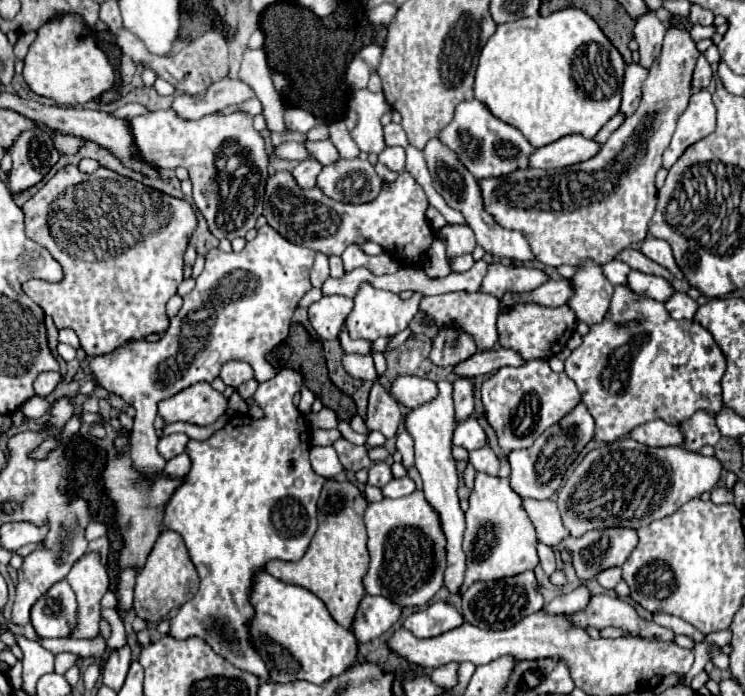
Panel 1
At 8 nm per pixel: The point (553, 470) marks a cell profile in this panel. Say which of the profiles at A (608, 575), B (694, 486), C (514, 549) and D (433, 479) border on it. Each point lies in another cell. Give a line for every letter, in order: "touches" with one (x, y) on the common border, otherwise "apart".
A: apart
B: touches (559, 489)
C: touches (512, 489)
D: apart

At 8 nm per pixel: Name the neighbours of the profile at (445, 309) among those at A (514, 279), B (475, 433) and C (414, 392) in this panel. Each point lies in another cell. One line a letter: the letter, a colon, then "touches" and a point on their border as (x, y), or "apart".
A: touches (489, 293)
B: apart
C: apart

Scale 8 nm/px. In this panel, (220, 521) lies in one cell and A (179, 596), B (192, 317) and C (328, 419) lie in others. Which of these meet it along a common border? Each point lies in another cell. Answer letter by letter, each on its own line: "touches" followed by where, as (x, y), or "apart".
A: touches (192, 563)
B: touches (270, 378)
C: touches (307, 422)

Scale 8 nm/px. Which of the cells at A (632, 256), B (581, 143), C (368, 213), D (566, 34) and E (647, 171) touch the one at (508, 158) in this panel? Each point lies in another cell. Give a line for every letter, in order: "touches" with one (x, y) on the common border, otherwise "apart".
A: apart
B: touches (528, 157)
C: apart
D: touches (506, 122)
E: touches (502, 175)

